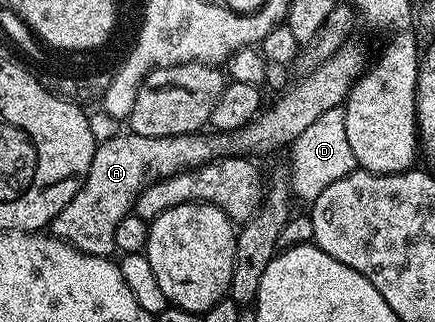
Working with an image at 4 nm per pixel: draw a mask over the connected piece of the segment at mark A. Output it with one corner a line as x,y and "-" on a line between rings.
349,40
325,63
309,71
297,84
287,89
278,102
258,114
248,122
242,130
224,132
215,142
207,138
207,133
179,134
169,138
154,136
138,136
131,132
116,134
97,145
94,160
90,160
90,172
82,184
82,188
54,216
50,224
50,233
54,238
70,243
84,254
109,257
116,250
114,244
114,228
118,228
118,220
133,213
136,198
157,178
172,178
181,170
193,170
196,166
205,166
220,156
257,156
268,154
279,146
291,147
314,120
318,120
324,112
335,106
343,106
348,98
352,85
360,79
369,65
370,58
364,55
360,46

